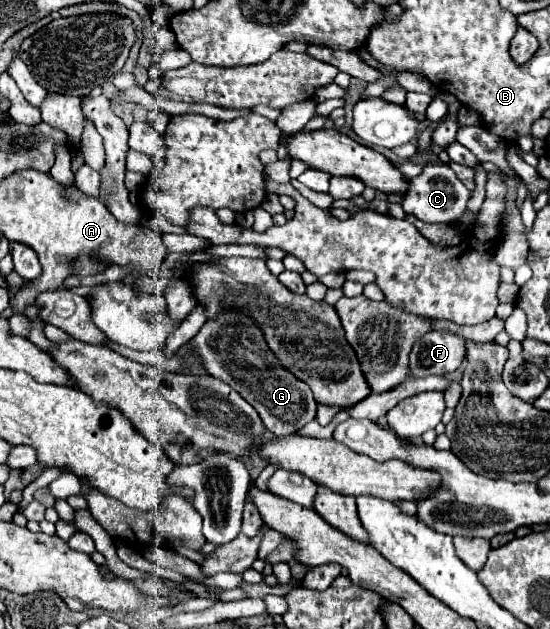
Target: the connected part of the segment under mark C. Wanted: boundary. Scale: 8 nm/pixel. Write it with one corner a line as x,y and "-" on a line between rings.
427,164
423,174
409,180
411,188
401,202
405,214
413,214
417,220
429,224
453,224
465,212
465,204
469,200
469,190
455,176
455,172
445,164

